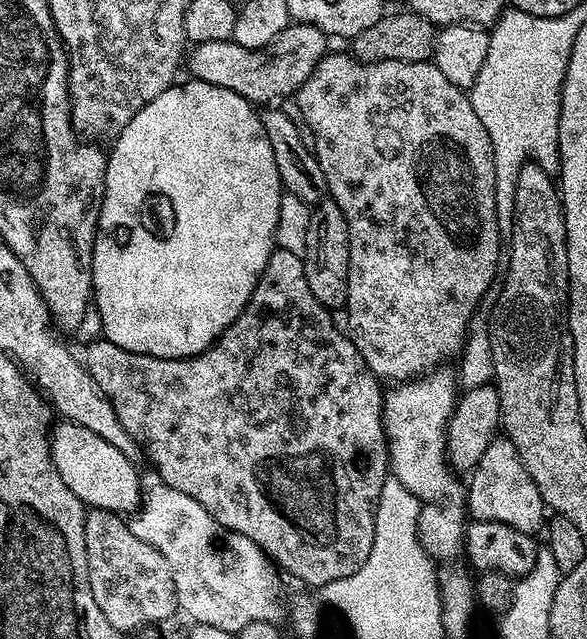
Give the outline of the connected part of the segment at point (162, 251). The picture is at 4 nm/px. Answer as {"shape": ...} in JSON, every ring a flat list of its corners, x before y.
{"shape":[[186,80,183,86,181,84,169,86,167,90,160,92,160,96,156,96,156,100,152,100,152,104,148,104,140,112,136,112,132,124,128,124,128,128,124,128,124,132,113,143,115,146,111,149,109,148,106,160,106,185,100,199,98,231,94,237,94,288,92,291,92,302,102,321,102,333,105,341,115,342,120,348,131,350,137,354,151,354,157,358,190,358,193,354,202,354,206,350,209,350,218,341,219,336,238,319,240,312,248,304,248,300,252,296,252,292,264,272,264,264,268,264,270,253,276,249,274,233,276,232,278,217,280,216,280,200,284,193,280,174,276,168,275,157,272,154,272,146,268,144,268,137,265,135,260,117,256,112,254,114,254,110,255,107,251,103,228,88,220,88,216,84,208,84,207,82,197,80]]}

